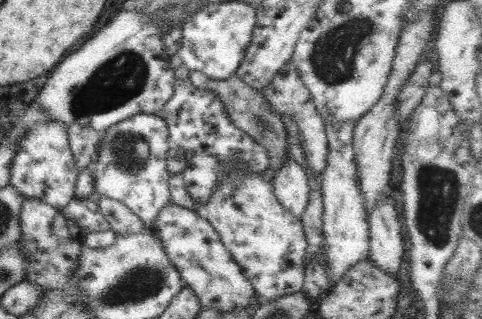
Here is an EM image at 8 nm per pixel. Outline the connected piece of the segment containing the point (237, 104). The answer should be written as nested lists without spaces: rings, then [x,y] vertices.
[[[189,71],[188,77],[192,81],[192,85],[198,88],[209,89],[210,92],[216,93],[220,102],[224,103],[228,119],[238,129],[246,131],[256,143],[266,148],[266,152],[268,152],[268,157],[270,158],[270,167],[266,171],[260,172],[260,176],[262,176],[264,181],[272,181],[275,171],[284,165],[284,161],[286,161],[286,157],[289,155],[286,119],[278,116],[278,112],[272,110],[272,106],[270,106],[270,102],[267,102],[267,98],[263,97],[262,93],[252,89],[250,85],[246,85],[238,77],[238,73],[232,73],[226,81],[214,81],[198,71]]]

